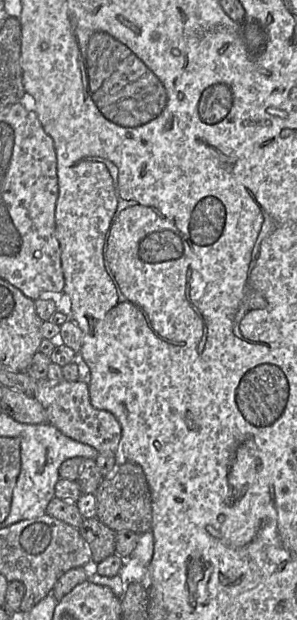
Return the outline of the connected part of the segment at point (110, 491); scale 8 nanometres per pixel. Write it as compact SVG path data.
M125 461L115 465L103 477L96 492L96 518L115 532L129 530L138 535L151 529L151 493L146 476L140 465Z

